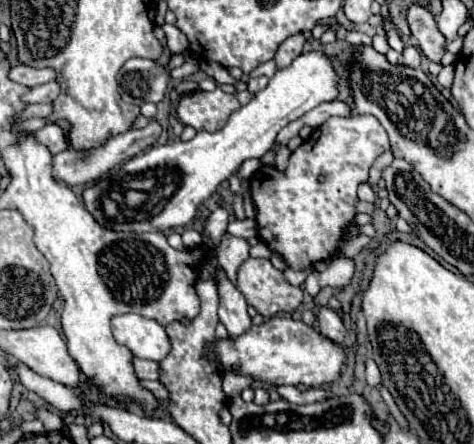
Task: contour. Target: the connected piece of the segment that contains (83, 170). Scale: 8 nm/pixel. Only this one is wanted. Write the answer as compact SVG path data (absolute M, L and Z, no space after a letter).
M151 121L143 129L131 129L127 133L109 137L99 147L93 147L93 149L87 149L87 151L75 151L75 149L61 151L61 153L57 153L53 157L53 175L55 175L55 179L59 179L59 181L63 181L67 185L85 185L85 183L91 183L95 179L99 179L101 173L107 173L107 171L115 169L119 163L129 161L133 155L137 155L137 153L145 151L147 147L151 147L157 141L159 133L161 133L161 125L157 121Z

